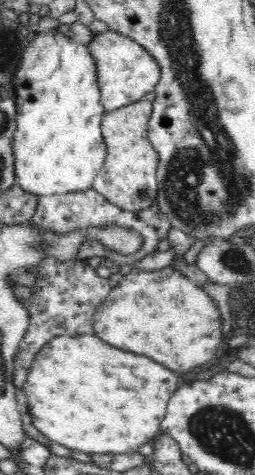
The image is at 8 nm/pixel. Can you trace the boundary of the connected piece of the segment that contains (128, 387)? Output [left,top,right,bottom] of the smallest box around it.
[23,333,179,454]

